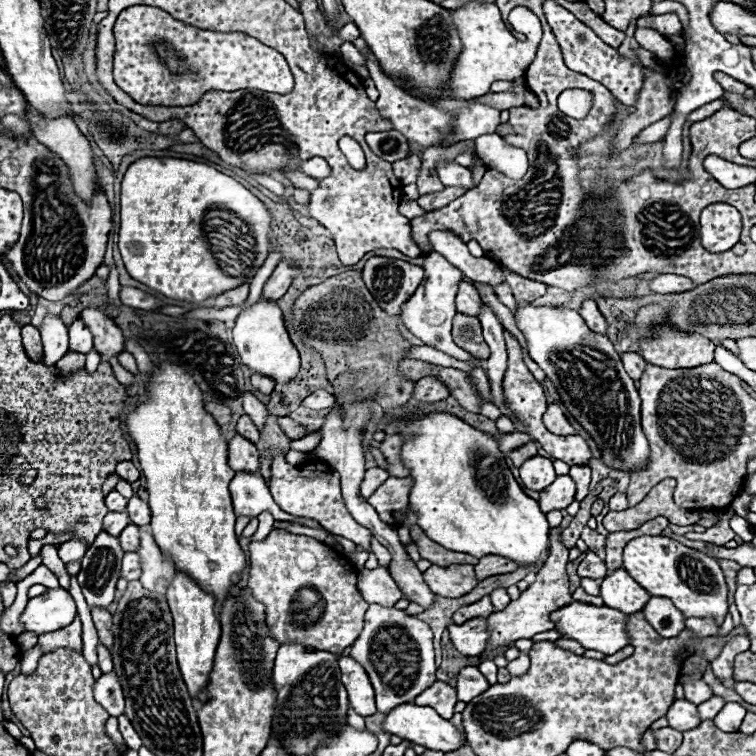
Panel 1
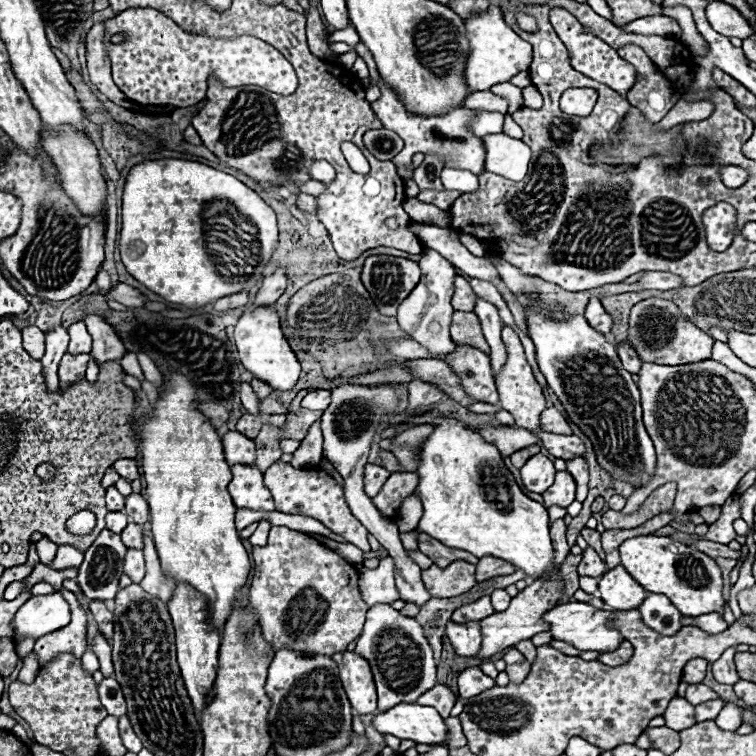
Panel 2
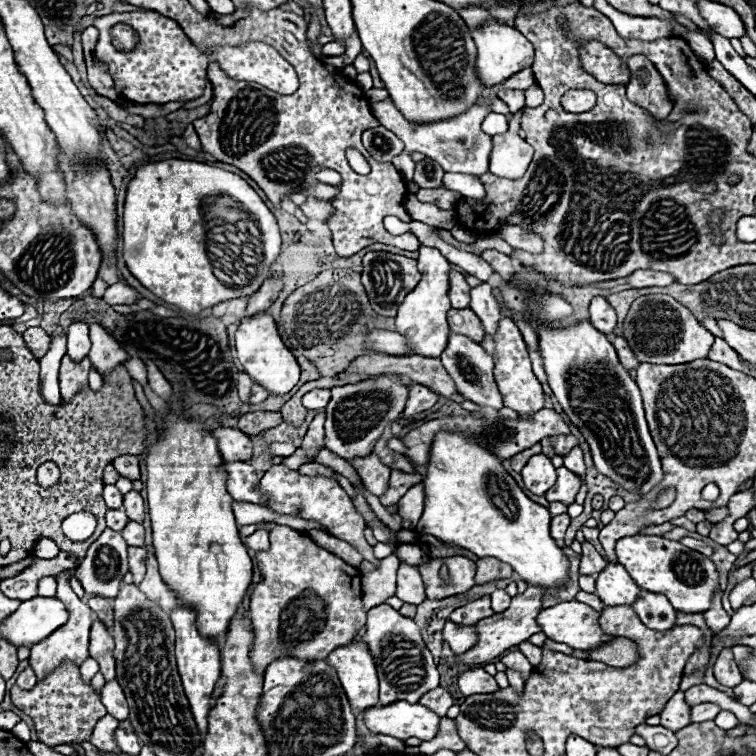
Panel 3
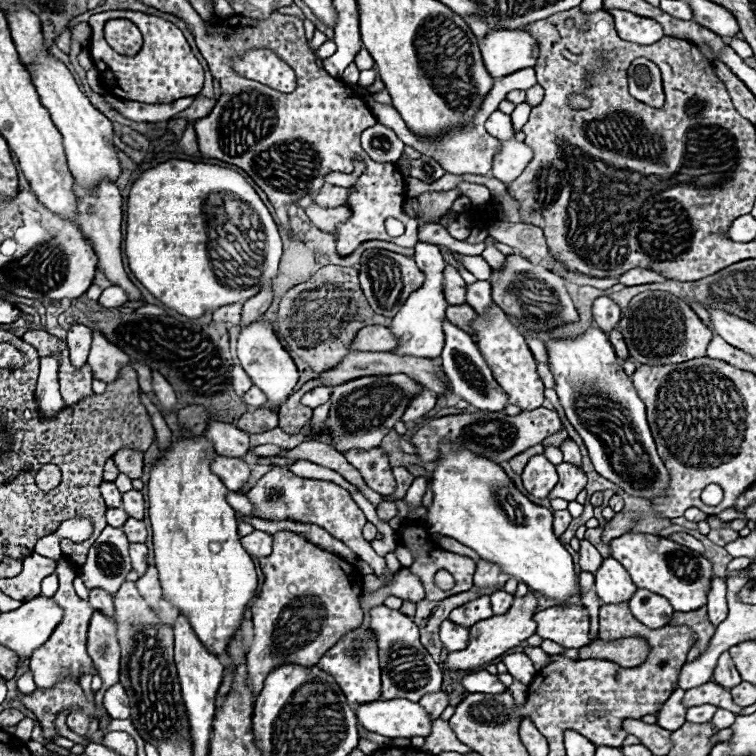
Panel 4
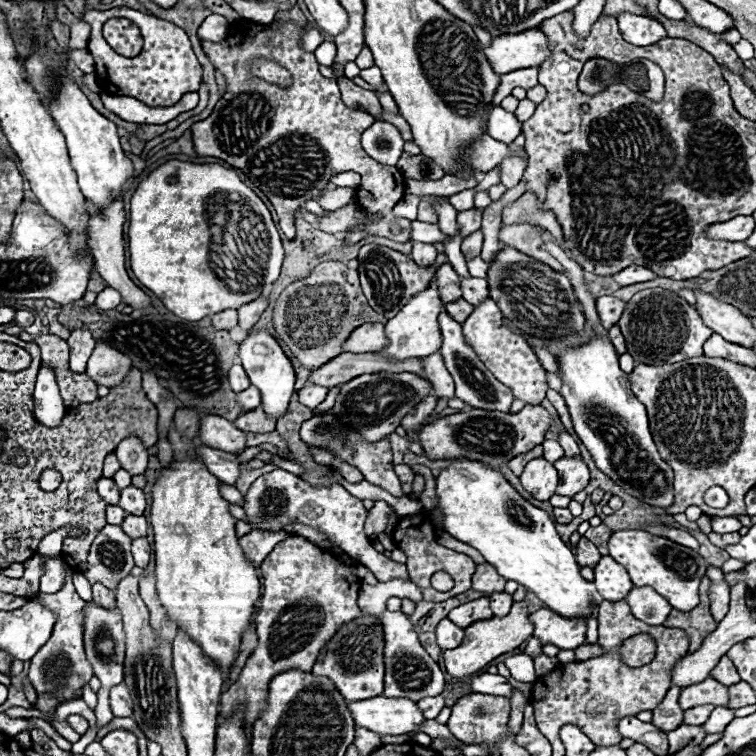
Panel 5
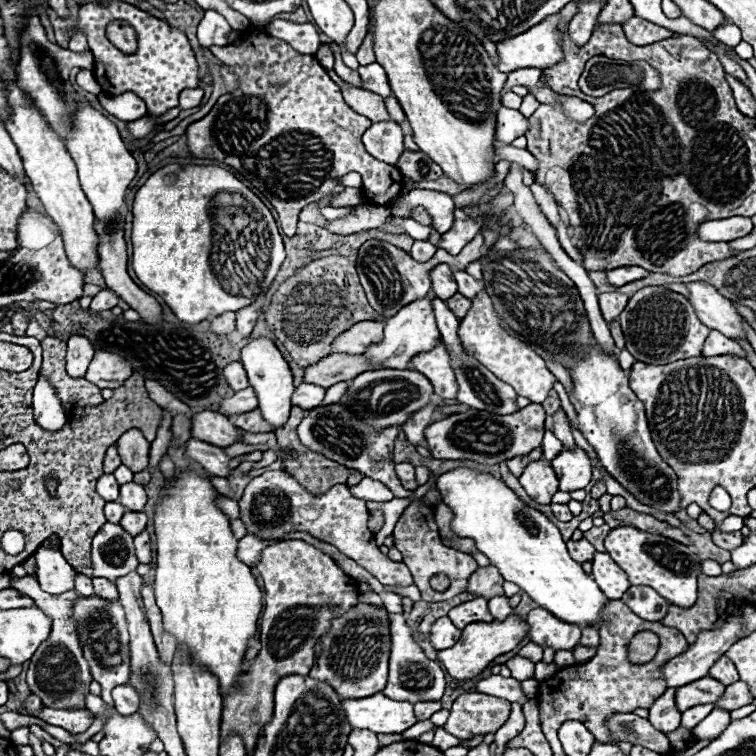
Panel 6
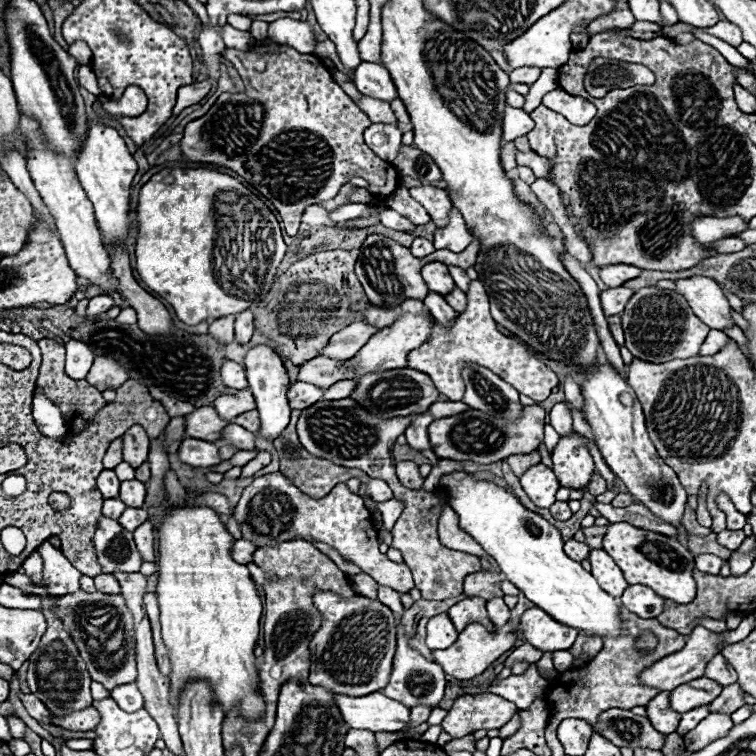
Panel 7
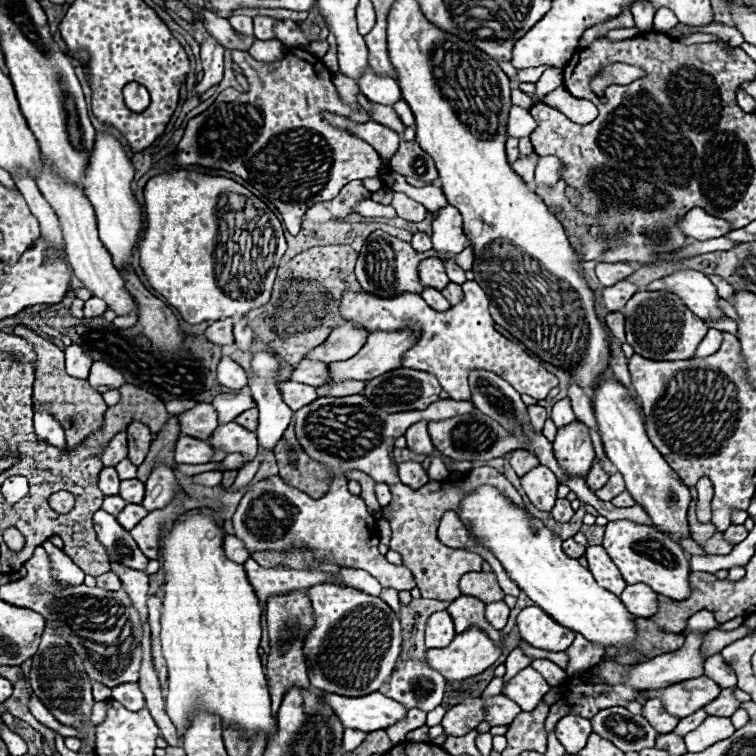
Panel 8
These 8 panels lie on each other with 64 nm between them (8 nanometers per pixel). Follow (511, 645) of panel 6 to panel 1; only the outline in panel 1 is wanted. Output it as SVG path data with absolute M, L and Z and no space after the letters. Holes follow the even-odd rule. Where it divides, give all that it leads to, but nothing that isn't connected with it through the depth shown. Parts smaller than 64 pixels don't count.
M560 526L550 530L550 556L542 564L542 568L538 570L536 582L530 584L520 594L518 600L512 600L508 604L508 608L504 608L502 612L492 612L486 618L488 620L488 632L490 632L490 638L486 642L486 652L492 652L498 648L508 648L510 644L514 644L520 638L532 638L534 634L552 630L554 624L550 620L550 614L572 600L570 590L568 590L568 574L566 574L568 548L564 548L564 544L560 540L560 532L562 532Z

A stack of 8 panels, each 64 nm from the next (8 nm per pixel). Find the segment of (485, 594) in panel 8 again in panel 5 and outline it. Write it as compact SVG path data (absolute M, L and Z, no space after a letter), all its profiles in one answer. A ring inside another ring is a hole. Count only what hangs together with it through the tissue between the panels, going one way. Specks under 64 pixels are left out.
M480 564L472 576L472 588L484 592L486 596L494 592L504 592L504 584L506 580L490 564Z

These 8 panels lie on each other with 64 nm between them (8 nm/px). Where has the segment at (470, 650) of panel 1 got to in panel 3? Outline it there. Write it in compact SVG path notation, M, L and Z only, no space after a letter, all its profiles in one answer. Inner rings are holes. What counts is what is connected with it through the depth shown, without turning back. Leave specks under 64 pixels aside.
M450 620L444 624L442 636L450 644L454 654L462 654L468 648L472 648L472 644L476 644L476 628L474 626L462 626L462 624L456 624Z

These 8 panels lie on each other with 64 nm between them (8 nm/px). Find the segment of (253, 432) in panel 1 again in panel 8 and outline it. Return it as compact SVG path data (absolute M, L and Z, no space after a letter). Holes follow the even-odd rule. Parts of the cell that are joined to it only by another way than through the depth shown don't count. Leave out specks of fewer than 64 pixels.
M252 408L252 410L248 410L248 412L242 412L234 422L238 422L240 426L244 426L244 428L248 428L248 430L256 430L256 426L258 426L258 410L256 408Z

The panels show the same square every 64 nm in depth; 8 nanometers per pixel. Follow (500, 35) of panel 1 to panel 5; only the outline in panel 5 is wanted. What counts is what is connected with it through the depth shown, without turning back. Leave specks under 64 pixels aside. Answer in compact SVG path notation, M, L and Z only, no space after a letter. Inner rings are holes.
M530 28L528 32L496 36L488 48L484 48L492 68L498 74L508 74L522 68L540 66L552 50L548 38L540 28Z

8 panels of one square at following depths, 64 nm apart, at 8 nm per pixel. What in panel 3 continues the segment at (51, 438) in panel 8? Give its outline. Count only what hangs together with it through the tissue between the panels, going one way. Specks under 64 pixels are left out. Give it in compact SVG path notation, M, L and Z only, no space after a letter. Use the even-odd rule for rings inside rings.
M54 336L50 352L40 358L40 394L46 404L60 404L60 388L58 388L58 368L60 360L66 354L66 336Z

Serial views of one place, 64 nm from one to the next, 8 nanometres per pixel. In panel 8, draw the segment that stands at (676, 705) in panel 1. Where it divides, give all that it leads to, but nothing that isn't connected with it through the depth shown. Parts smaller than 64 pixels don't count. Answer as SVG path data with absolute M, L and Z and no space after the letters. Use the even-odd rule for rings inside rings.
M650 698L642 704L642 716L652 724L652 728L656 728L658 734L668 734L678 724L678 718L668 714L658 698Z

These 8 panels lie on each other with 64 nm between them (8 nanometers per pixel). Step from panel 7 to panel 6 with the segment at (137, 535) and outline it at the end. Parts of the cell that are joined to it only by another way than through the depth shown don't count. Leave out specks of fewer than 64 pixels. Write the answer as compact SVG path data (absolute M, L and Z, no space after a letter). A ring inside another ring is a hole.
M148 530L134 536L134 546L136 546L136 556L138 556L140 564L150 564L150 560L152 560L152 544L150 544Z

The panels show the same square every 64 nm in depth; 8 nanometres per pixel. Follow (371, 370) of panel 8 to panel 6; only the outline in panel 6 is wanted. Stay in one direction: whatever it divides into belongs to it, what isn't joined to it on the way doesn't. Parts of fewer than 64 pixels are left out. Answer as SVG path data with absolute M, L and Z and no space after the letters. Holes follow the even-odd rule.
M432 292L422 298L422 300L414 300L408 306L404 306L396 316L388 318L384 324L384 338L376 344L370 344L368 350L362 356L368 356L370 364L376 364L378 368L394 368L394 370L404 370L406 364L412 360L414 354L432 350L436 344L436 336L440 336L436 320L434 320L434 312L432 312Z

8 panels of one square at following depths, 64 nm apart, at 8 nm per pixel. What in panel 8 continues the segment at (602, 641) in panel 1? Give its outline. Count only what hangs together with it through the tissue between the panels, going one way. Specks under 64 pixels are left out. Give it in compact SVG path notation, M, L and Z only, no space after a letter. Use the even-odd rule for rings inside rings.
M536 606L524 608L518 614L516 624L522 640L550 652L564 652L576 636L576 632L556 624L556 620L552 620L542 608Z

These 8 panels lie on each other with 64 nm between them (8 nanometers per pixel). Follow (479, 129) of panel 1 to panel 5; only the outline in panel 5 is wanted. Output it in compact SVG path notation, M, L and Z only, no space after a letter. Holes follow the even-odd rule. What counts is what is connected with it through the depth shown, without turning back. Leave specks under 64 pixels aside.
M496 106L488 120L488 134L492 138L498 138L500 142L514 142L516 136L522 134L522 122L516 118L514 112L506 112L504 108Z

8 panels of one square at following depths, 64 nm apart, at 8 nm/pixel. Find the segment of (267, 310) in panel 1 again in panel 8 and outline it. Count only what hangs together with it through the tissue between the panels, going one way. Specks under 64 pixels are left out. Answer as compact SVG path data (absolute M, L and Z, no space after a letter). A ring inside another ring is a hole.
M258 352L258 354L254 354L254 358L252 358L252 370L254 370L254 374L250 374L250 384L248 386L250 386L254 402L258 402L258 410L260 410L258 430L256 430L258 444L262 448L266 448L266 450L274 450L274 446L280 440L280 436L288 428L294 412L284 404L284 400L282 400L282 396L278 392L278 386L276 386L278 380L274 378L276 372L278 372L278 360L274 358L274 354L270 354L270 352Z

